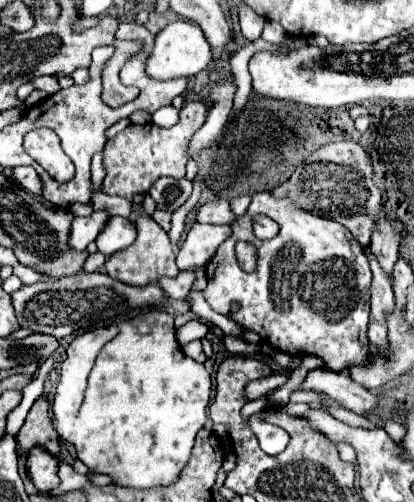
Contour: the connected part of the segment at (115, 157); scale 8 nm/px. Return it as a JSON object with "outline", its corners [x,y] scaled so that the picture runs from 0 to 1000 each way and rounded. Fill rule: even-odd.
{"outline":[[[481,197],[444,205],[435,217],[435,241],[411,253],[391,257],[372,245],[353,249],[319,249],[290,261],[275,277],[261,277],[251,293],[251,369],[246,380],[256,388],[290,388],[309,400],[324,396],[333,384],[357,384],[367,365],[386,353],[420,353],[440,357],[449,341],[449,325],[459,321],[454,297],[469,265],[493,249],[493,237],[502,233],[502,221],[512,211],[507,199]]]}

